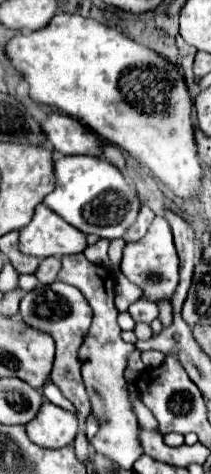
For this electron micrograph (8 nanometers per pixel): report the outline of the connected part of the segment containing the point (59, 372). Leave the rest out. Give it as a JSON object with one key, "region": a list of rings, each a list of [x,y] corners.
{"region":[[[55,281],[51,285],[39,285],[21,299],[19,315],[21,315],[21,321],[25,321],[25,325],[29,325],[33,329],[41,329],[43,333],[49,333],[55,339],[57,357],[55,357],[55,365],[51,371],[51,381],[75,405],[77,417],[81,421],[87,419],[87,415],[91,413],[91,405],[89,405],[89,397],[83,387],[81,367],[79,367],[79,359],[77,359],[77,351],[83,343],[85,333],[89,331],[91,317],[93,317],[91,307],[85,303],[85,297],[81,295],[81,291],[77,287],[71,287],[61,281]]]}

